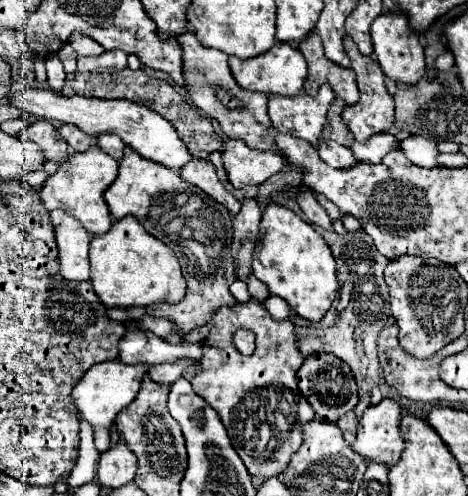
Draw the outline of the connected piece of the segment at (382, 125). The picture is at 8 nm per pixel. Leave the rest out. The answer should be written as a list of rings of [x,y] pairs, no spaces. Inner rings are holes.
[[[350,35],[344,37],[344,51],[346,51],[346,55],[352,61],[352,69],[356,71],[356,81],[358,81],[358,89],[360,89],[360,103],[352,105],[352,107],[346,107],[344,113],[342,113],[342,121],[350,127],[350,131],[356,137],[356,141],[364,143],[368,137],[372,137],[376,133],[382,133],[382,131],[388,131],[392,127],[392,121],[394,121],[394,99],[386,91],[386,85],[384,85],[386,77],[380,71],[380,65],[376,63],[376,59],[360,55],[360,51],[358,51],[358,47],[356,47],[356,43],[354,43],[354,39]]]

